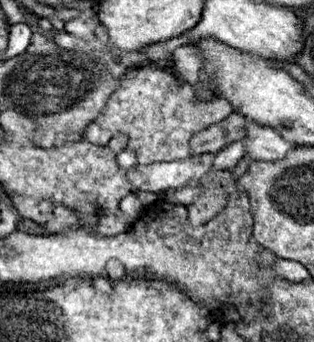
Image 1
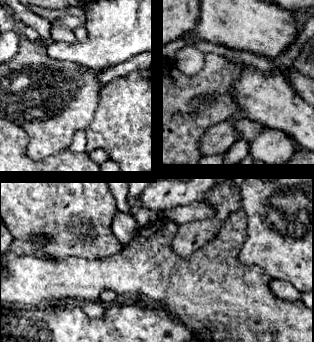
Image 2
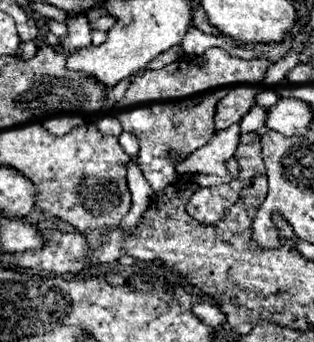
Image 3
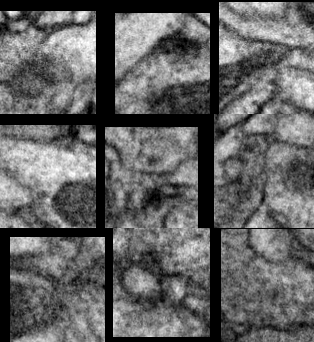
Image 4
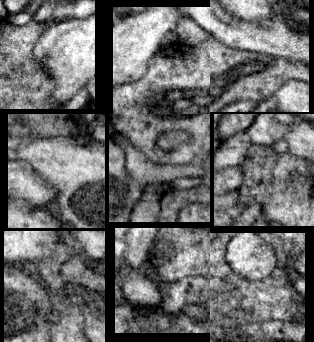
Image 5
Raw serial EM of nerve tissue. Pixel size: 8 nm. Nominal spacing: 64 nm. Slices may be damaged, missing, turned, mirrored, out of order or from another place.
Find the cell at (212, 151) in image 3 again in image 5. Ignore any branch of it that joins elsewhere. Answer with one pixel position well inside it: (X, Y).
(233, 152)

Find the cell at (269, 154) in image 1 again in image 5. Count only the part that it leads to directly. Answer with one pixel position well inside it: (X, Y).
(306, 141)

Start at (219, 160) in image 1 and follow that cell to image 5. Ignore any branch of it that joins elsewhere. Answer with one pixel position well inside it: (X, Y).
(266, 130)

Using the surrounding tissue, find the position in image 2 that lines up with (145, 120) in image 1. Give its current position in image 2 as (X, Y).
(131, 129)

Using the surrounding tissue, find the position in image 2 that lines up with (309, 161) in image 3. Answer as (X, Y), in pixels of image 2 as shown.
(294, 207)

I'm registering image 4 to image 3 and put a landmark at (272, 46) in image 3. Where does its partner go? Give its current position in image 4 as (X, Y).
(275, 29)

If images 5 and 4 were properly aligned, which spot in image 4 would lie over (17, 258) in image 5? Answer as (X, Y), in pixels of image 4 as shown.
(25, 255)

